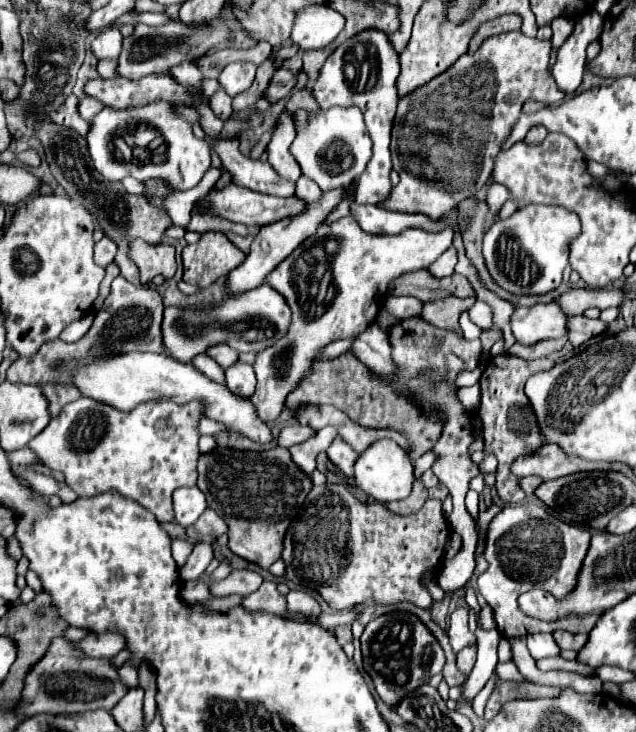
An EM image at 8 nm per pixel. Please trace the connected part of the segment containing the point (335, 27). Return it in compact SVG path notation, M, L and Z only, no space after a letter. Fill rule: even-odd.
M310 4L296 12L292 42L302 50L318 50L336 40L344 28L344 16L328 4Z

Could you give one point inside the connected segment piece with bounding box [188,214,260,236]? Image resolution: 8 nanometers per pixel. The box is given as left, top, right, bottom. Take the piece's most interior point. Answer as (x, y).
(199, 223)

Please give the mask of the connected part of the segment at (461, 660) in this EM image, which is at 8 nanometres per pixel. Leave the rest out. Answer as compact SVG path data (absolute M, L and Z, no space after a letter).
M468 646L458 652L458 670L462 670L464 674L470 674L474 662L476 662L476 646Z

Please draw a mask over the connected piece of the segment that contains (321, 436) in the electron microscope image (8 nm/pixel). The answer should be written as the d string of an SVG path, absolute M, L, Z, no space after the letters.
M322 428L318 432L316 438L310 438L302 444L296 444L290 448L290 454L292 454L292 462L304 472L304 474L312 474L314 468L316 468L316 454L320 450L326 450L328 444L332 444L332 440L338 436L336 428Z

